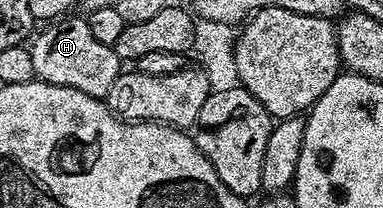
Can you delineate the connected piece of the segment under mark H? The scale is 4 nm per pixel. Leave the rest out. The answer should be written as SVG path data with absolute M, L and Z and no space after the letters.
M73 16L56 19L34 34L29 48L33 55L35 76L57 87L73 87L77 91L85 91L85 95L106 98L109 87L113 87L113 79L117 79L121 72L119 56L112 46L100 43L90 33L86 19Z

